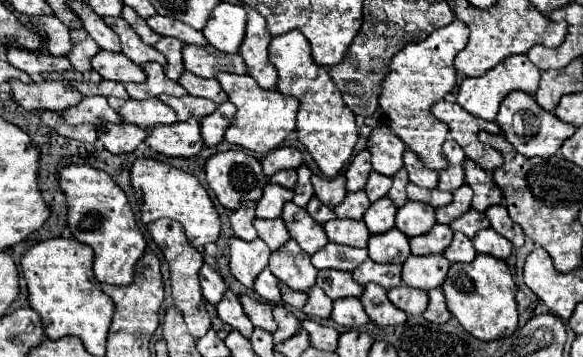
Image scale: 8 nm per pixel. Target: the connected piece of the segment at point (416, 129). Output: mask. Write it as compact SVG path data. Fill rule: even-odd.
M452 20L448 26L432 32L422 42L406 44L390 62L390 74L382 84L380 108L388 118L388 126L392 134L396 134L412 152L416 152L422 162L440 172L448 168L448 160L442 154L442 144L448 136L448 128L436 116L432 116L430 108L440 102L448 92L456 86L456 68L454 58L466 46L470 30L462 20Z

